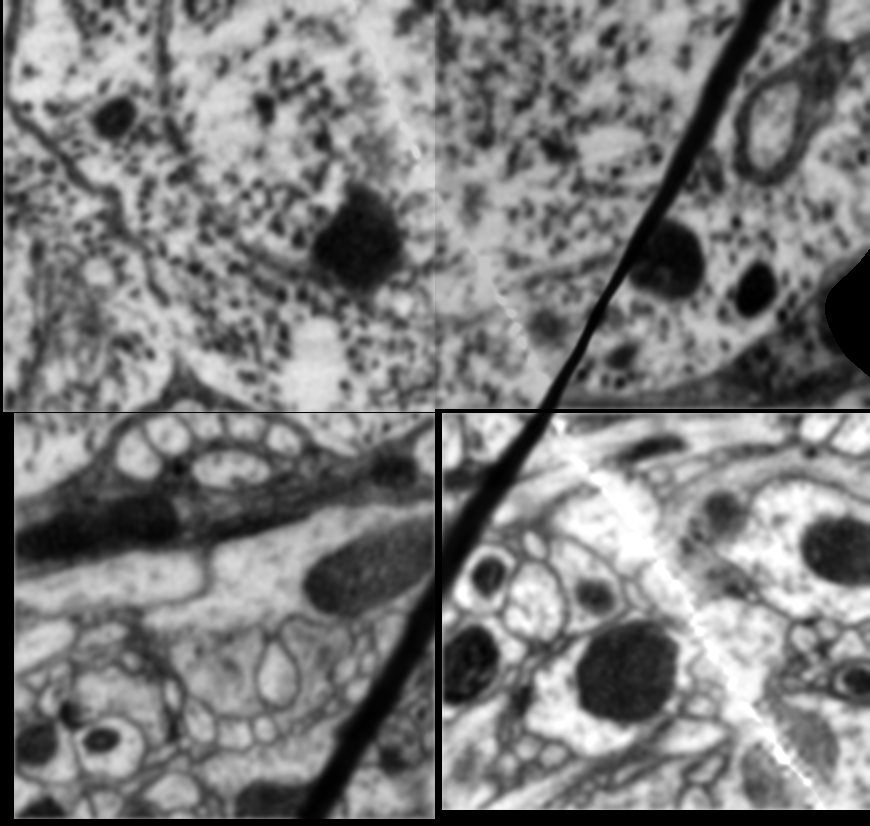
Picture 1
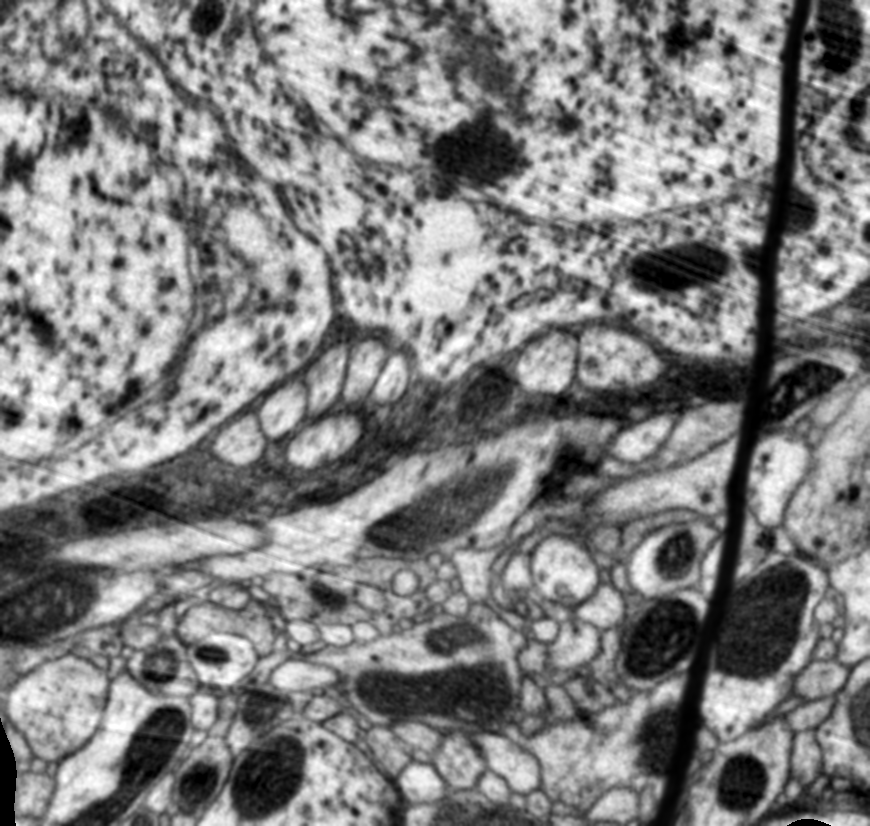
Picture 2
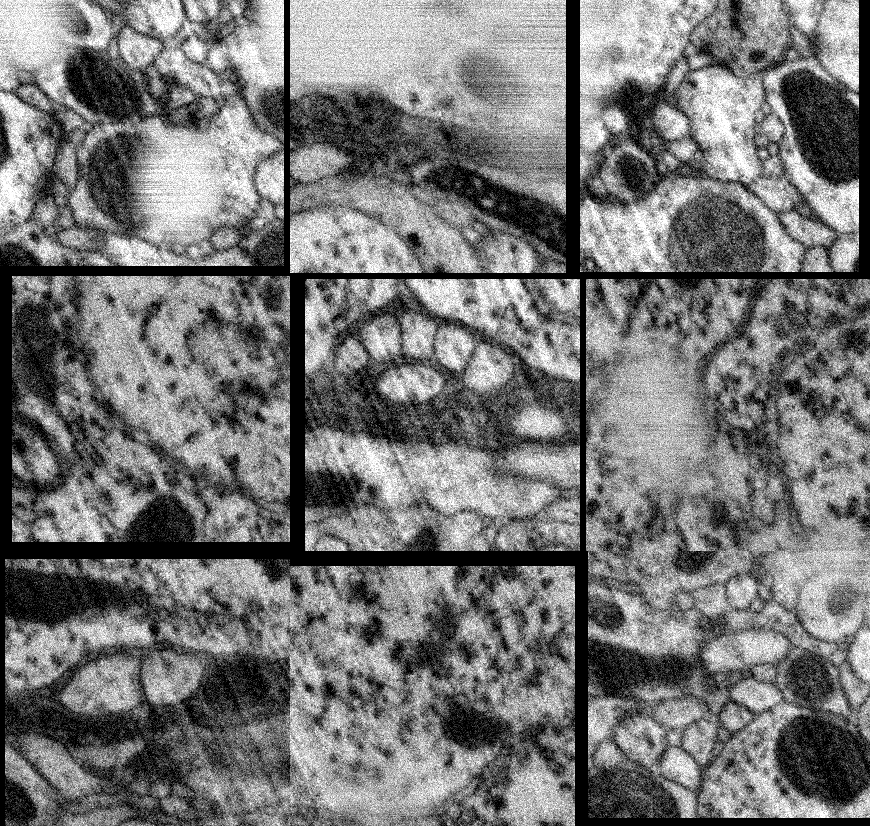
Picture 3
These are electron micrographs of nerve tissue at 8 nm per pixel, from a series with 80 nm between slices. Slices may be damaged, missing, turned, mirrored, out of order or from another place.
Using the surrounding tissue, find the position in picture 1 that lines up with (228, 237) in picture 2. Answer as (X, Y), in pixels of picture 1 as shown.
(85, 281)

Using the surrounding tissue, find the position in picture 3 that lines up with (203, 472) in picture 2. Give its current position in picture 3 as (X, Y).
(522, 391)

